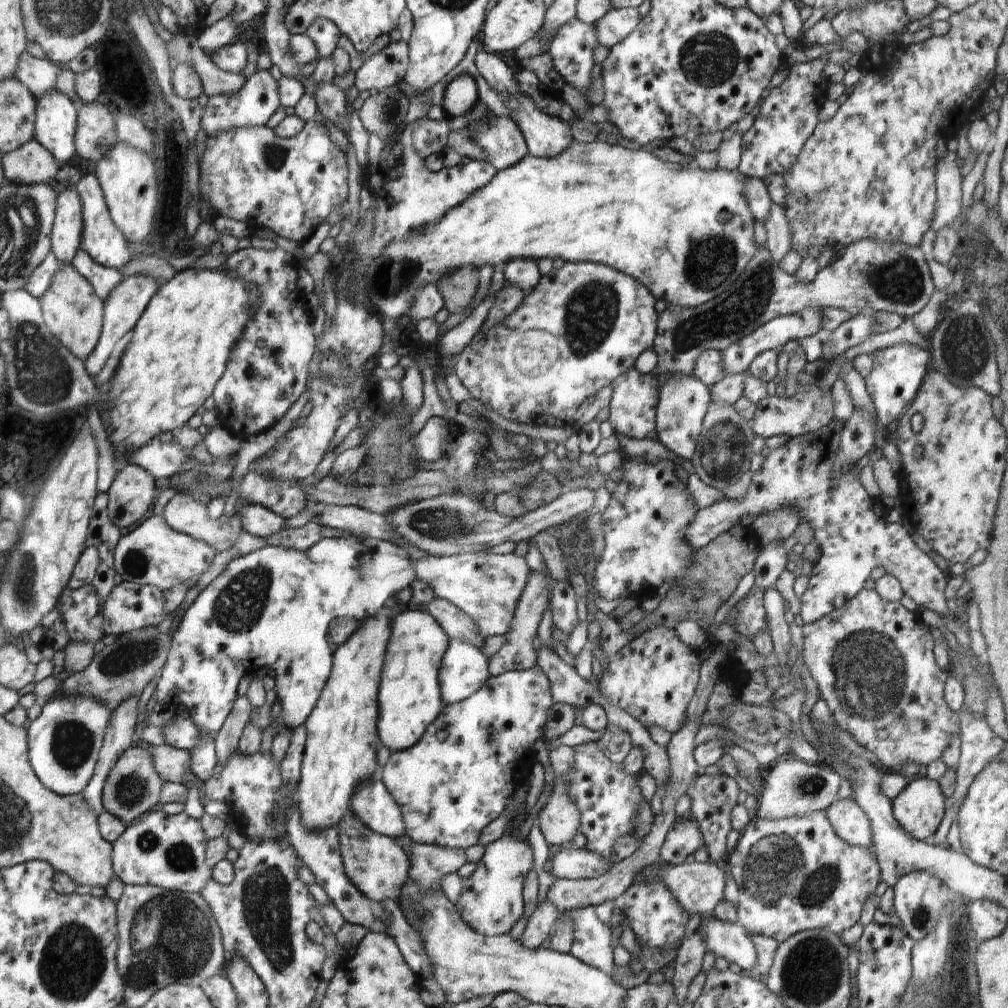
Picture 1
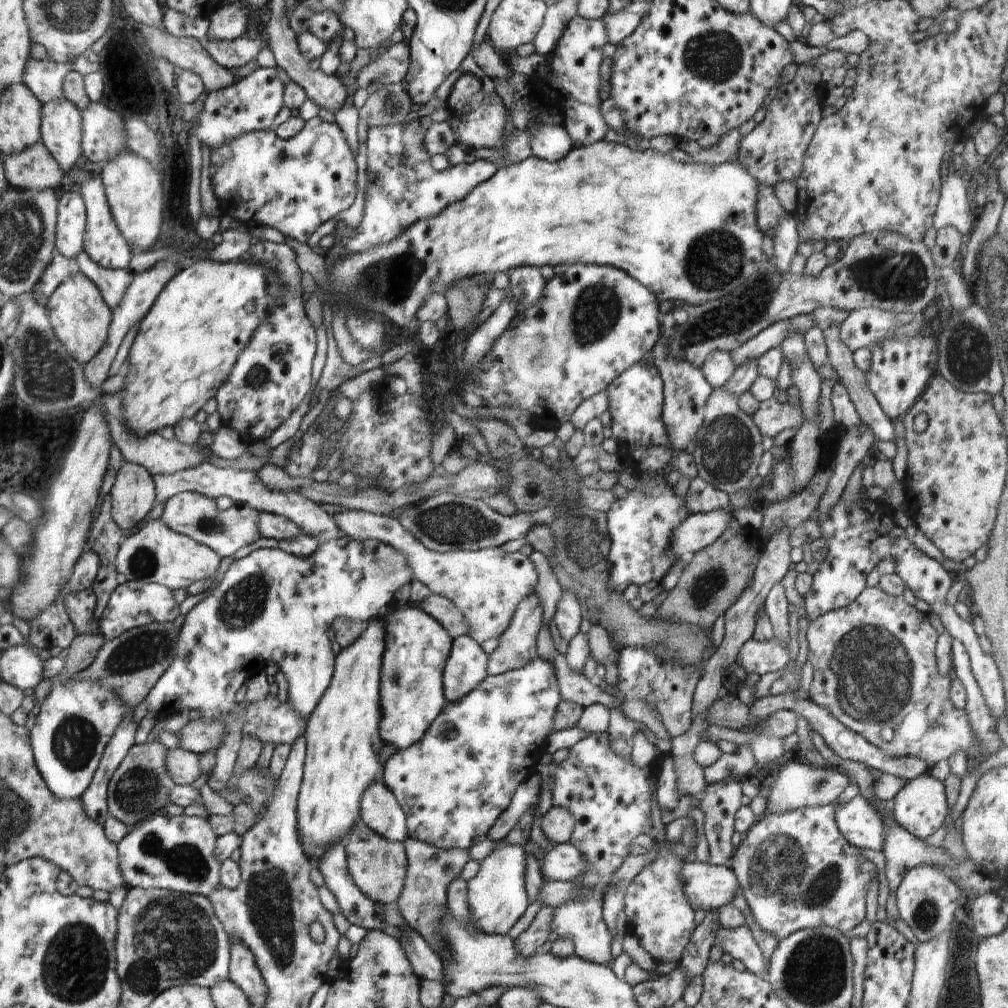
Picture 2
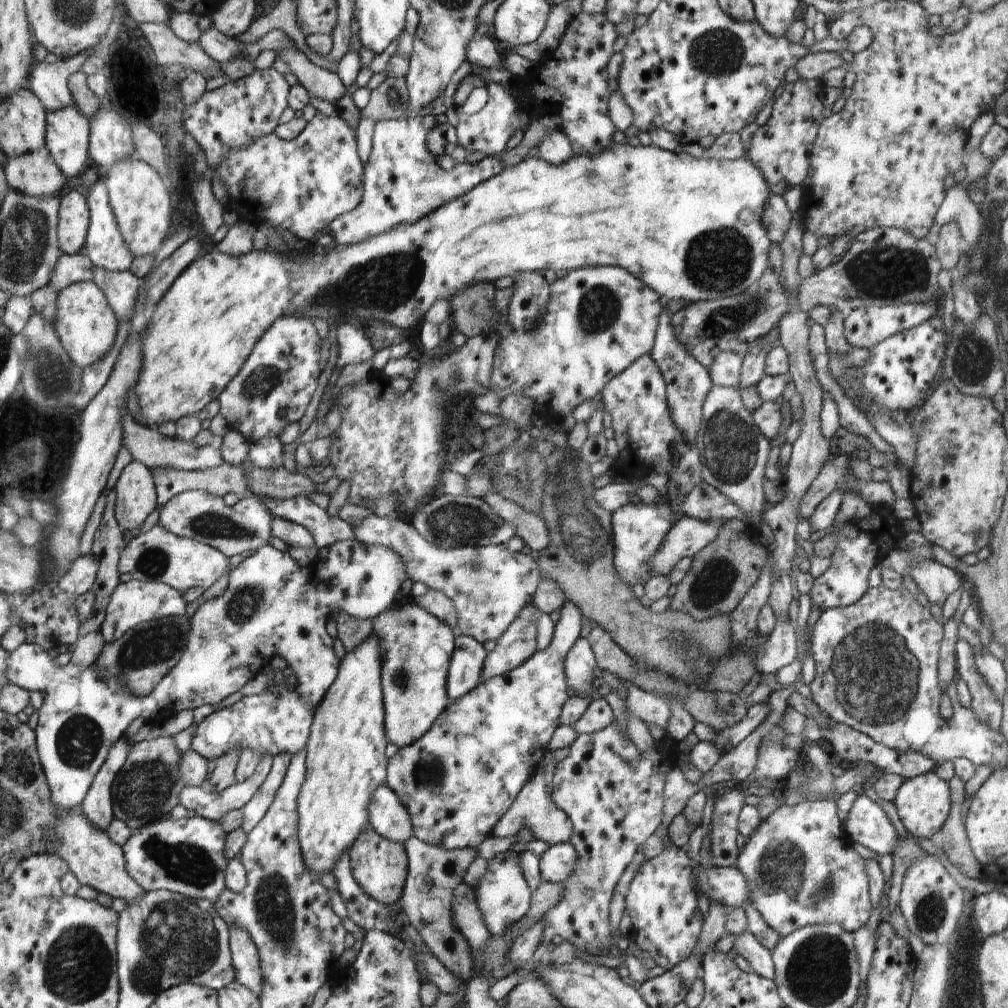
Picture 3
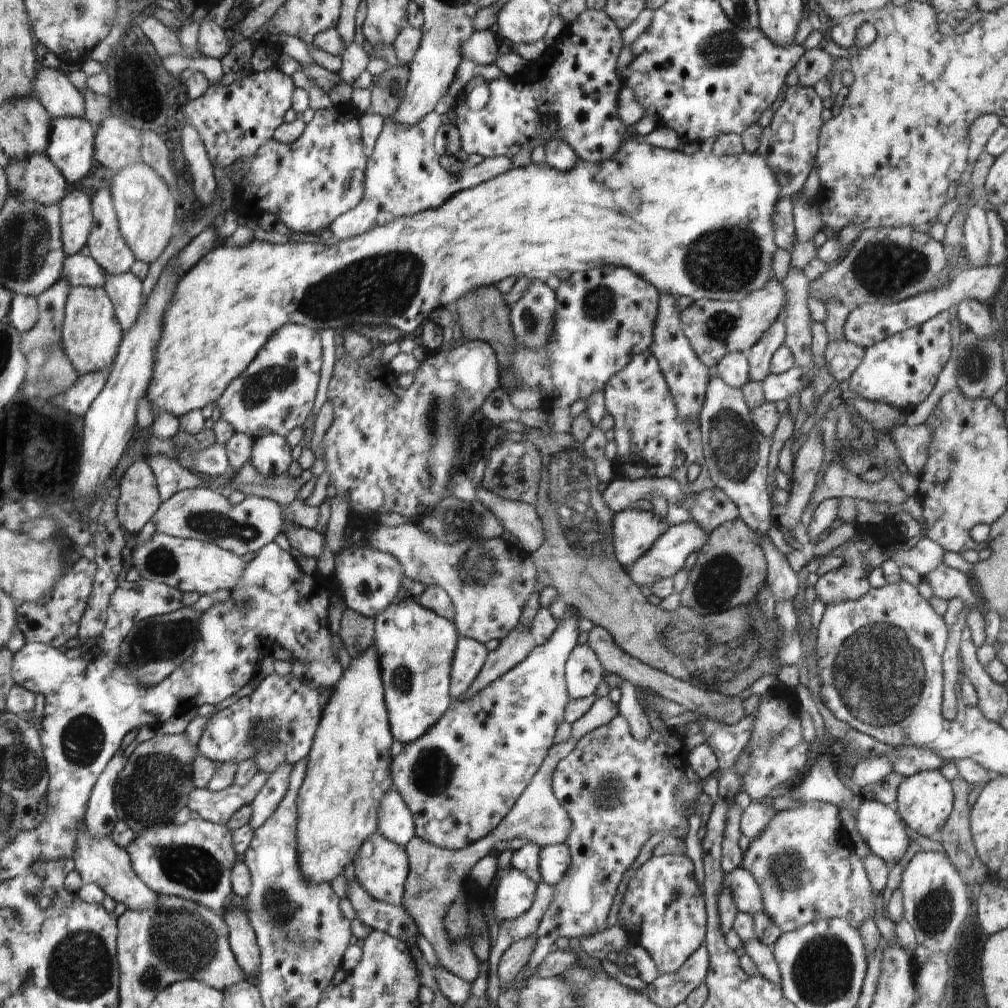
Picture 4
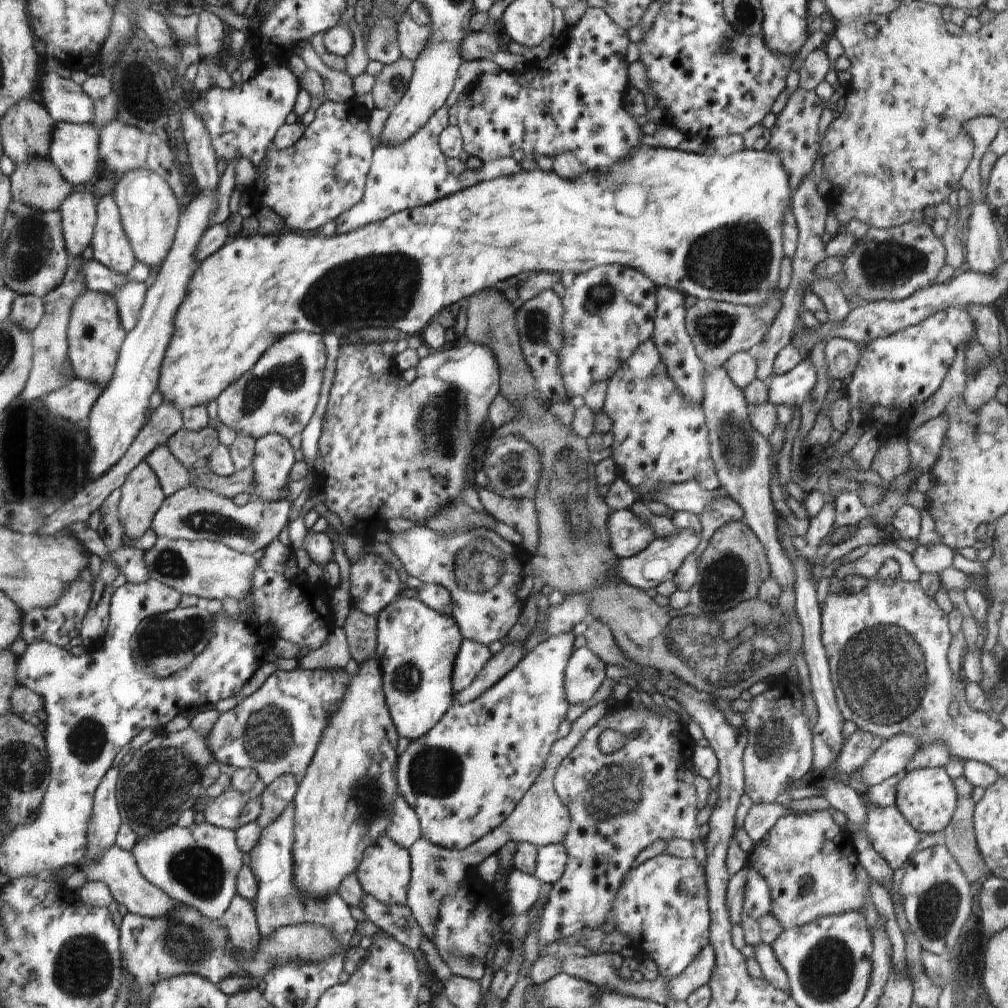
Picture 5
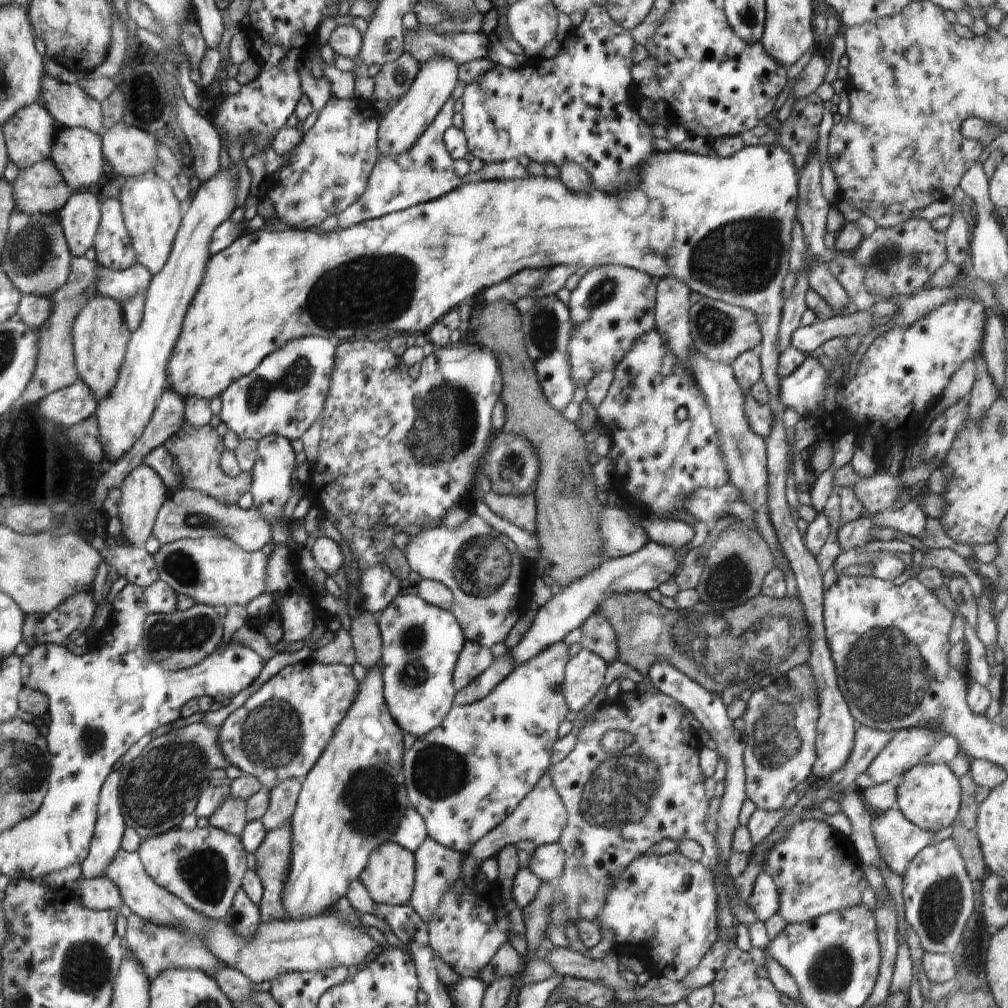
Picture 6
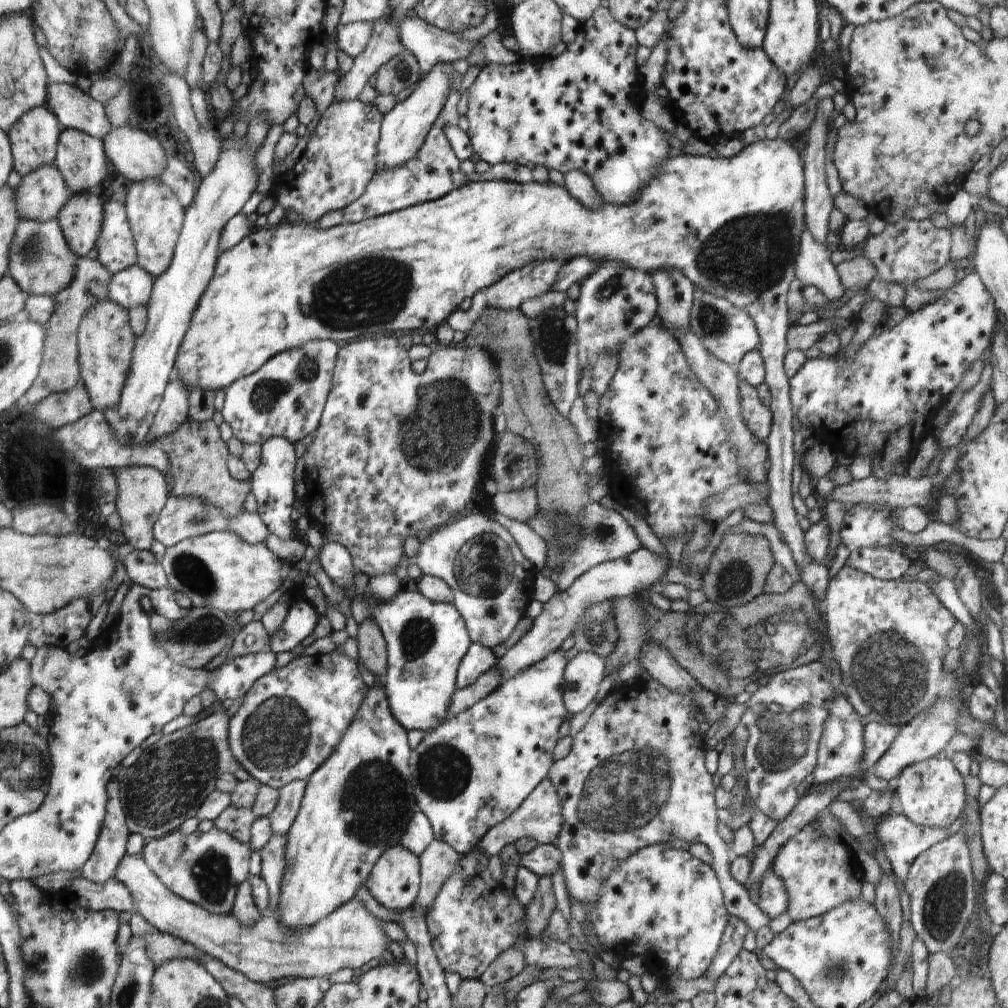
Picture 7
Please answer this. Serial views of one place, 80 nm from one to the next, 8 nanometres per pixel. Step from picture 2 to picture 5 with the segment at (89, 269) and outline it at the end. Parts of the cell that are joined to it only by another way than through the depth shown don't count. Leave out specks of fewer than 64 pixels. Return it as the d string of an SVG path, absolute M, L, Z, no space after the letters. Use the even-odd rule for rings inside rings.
M128 279L123 287L118 287L112 294L119 308L123 327L128 331L136 326L146 291L147 287L144 282Z

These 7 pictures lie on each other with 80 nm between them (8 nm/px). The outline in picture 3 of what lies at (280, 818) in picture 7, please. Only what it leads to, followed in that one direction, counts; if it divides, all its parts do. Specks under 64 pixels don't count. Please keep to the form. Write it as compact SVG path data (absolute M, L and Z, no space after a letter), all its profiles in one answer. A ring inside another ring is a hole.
M279 752L273 756L273 763L268 776L263 780L256 794L241 806L241 823L239 828L248 834L262 820L269 806L273 803L278 788L285 779L291 756L287 752Z

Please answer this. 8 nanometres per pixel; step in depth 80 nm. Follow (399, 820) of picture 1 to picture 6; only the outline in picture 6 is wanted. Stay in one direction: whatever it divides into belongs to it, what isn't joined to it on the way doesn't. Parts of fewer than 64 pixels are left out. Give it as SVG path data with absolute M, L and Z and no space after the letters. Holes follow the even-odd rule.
M413 806L406 807L391 841L414 852L426 837L428 836L423 816L420 816Z

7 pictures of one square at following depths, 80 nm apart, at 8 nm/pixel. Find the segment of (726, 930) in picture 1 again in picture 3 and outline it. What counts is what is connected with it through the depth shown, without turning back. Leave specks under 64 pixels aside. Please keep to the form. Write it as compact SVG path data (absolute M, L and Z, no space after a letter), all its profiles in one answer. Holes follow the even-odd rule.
M748 929L734 937L733 948L742 958L746 958L746 962L750 964L750 972L767 979L773 978L774 965L771 952L756 940Z

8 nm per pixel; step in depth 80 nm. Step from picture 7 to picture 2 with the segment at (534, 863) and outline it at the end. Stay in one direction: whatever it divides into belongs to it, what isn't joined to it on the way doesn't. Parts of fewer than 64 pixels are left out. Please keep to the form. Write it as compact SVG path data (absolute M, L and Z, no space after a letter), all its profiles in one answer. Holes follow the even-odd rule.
M570 842L556 844L543 860L541 872L551 881L574 881L589 865L587 858Z

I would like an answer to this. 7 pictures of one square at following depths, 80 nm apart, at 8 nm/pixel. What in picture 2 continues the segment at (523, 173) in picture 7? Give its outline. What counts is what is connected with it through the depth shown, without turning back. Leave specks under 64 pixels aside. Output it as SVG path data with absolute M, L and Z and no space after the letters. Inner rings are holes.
M412 116L405 123L394 127L370 127L366 138L367 148L367 182L365 187L366 203L363 218L355 236L343 236L342 242L350 252L371 251L380 245L388 244L400 236L415 222L431 219L438 216L450 203L461 201L476 185L487 181L496 171L497 167L492 162L477 159L474 162L459 163L449 166L446 170L435 171L431 166L431 156L423 149L423 136L432 124L429 117L417 118Z

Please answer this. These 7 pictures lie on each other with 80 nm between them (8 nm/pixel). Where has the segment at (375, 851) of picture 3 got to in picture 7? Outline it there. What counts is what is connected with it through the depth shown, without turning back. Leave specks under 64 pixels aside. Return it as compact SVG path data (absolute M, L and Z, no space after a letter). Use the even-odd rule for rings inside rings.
M398 843L379 856L364 884L378 904L396 912L414 907L420 879L421 864L419 863L419 856Z

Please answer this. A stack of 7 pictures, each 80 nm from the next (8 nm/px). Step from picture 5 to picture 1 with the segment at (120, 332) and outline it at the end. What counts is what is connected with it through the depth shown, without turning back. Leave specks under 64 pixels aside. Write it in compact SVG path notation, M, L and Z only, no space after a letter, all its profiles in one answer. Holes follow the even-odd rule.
M64 264L55 272L48 292L39 298L44 322L48 330L70 352L85 361L98 346L104 320L104 300L98 296L90 280L71 264Z

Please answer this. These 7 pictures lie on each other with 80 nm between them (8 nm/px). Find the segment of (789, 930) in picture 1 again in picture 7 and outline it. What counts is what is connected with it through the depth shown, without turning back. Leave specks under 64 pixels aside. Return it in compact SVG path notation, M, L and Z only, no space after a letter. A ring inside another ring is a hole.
M815 821L788 839L774 857L772 872L783 881L788 893L787 915L794 921L822 916L843 902L862 897L868 903L875 901L875 884L865 880L862 864L844 843L844 840L828 838L817 829Z

